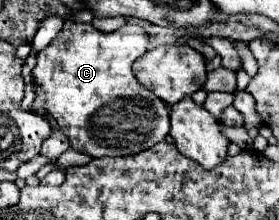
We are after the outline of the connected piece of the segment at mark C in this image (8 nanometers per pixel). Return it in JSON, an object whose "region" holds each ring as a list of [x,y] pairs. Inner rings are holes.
{"region":[[[66,19],[64,29],[36,57],[38,63],[32,71],[36,99],[32,103],[32,109],[44,109],[48,115],[52,115],[62,133],[68,137],[70,147],[90,157],[136,155],[140,151],[150,149],[152,145],[164,141],[170,133],[170,117],[168,107],[164,103],[156,101],[156,97],[152,97],[148,89],[140,89],[140,85],[136,87],[132,63],[142,57],[148,49],[150,41],[144,35],[144,29],[138,25],[126,23],[120,31],[100,33],[90,23]]]}

